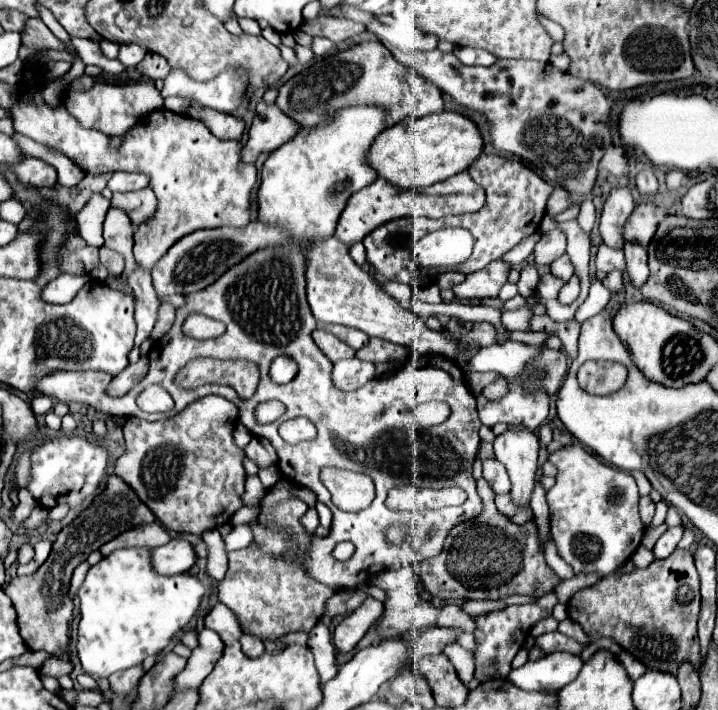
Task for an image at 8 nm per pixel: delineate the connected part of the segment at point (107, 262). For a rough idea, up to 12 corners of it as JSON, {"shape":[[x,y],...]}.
{"shape":[[102,250],[102,264],[110,272],[124,270],[124,258],[118,252]]}

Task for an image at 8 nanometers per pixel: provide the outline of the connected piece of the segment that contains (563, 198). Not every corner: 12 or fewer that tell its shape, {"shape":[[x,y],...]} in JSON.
{"shape":[[554,188],[546,202],[546,216],[568,208],[568,194],[562,188]]}

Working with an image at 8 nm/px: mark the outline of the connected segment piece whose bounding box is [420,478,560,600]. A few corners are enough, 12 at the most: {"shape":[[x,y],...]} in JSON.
{"shape":[[484,478],[484,514],[452,528],[422,562],[442,600],[538,598],[560,578],[536,522],[500,516]]}

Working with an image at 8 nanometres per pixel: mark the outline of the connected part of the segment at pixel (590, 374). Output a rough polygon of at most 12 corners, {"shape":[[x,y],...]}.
{"shape":[[588,360],[578,370],[580,388],[612,394],[628,370],[618,362]]}

